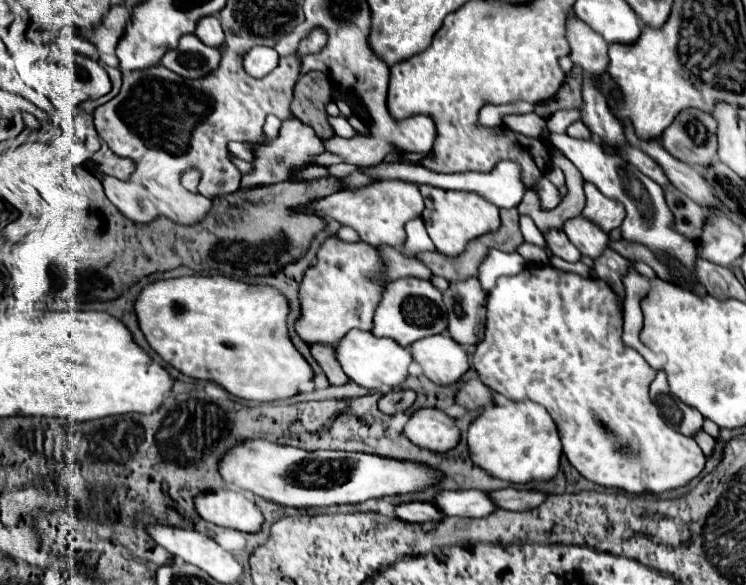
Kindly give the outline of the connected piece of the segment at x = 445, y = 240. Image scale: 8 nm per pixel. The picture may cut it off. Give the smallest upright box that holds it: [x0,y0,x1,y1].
[420,184,500,256]

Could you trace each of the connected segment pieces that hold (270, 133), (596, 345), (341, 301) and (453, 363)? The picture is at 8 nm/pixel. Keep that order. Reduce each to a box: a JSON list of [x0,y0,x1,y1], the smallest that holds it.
[[263,116,280,140],[472,264,706,494],[296,236,386,344],[410,332,470,384]]

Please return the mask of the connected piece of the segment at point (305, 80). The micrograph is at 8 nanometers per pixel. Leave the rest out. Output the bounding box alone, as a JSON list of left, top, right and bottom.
[290,72,334,140]

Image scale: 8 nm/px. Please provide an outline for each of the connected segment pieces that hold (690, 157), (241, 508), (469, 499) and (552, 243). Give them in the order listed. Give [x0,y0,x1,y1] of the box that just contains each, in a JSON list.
[[660,108,718,168],[194,490,264,532],[432,490,496,518],[544,230,580,262]]

